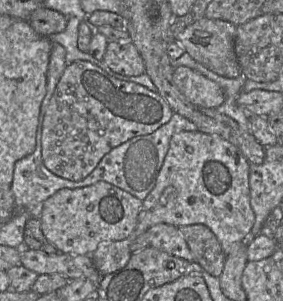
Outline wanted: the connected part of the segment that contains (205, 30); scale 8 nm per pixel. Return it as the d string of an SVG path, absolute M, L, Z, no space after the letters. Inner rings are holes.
M202 17L175 39L195 61L225 78L241 75L234 40L237 26L224 20Z

